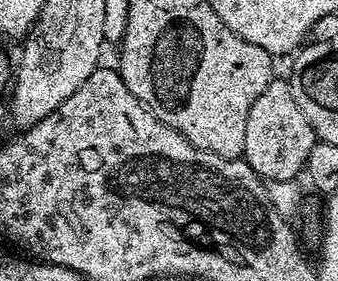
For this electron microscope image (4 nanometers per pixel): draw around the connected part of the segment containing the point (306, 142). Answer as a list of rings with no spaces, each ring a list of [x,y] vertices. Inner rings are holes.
[[[272,79],[269,87],[257,95],[253,107],[249,107],[242,160],[263,181],[294,181],[304,172],[316,140],[309,119],[305,119],[301,107],[297,107],[297,99],[293,99],[290,84],[286,80]]]

